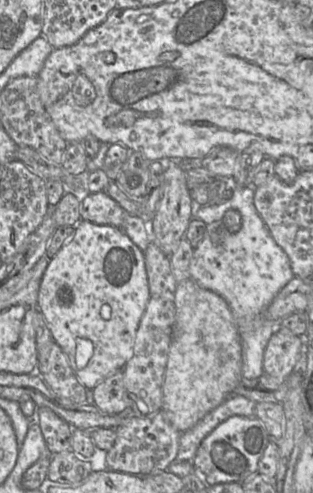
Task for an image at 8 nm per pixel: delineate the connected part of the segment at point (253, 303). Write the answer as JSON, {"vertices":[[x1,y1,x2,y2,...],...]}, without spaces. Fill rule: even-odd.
{"vertices":[[232,185,230,199,219,205,197,206,193,208,193,217,207,224,207,234,194,248,190,278,227,302,241,339,242,380,258,379,264,374,266,346,279,323,268,319,265,311,280,290,295,277,289,258,274,241,258,214,252,186],[228,209,235,209,241,215,241,228,237,232,229,232,221,225]]}

